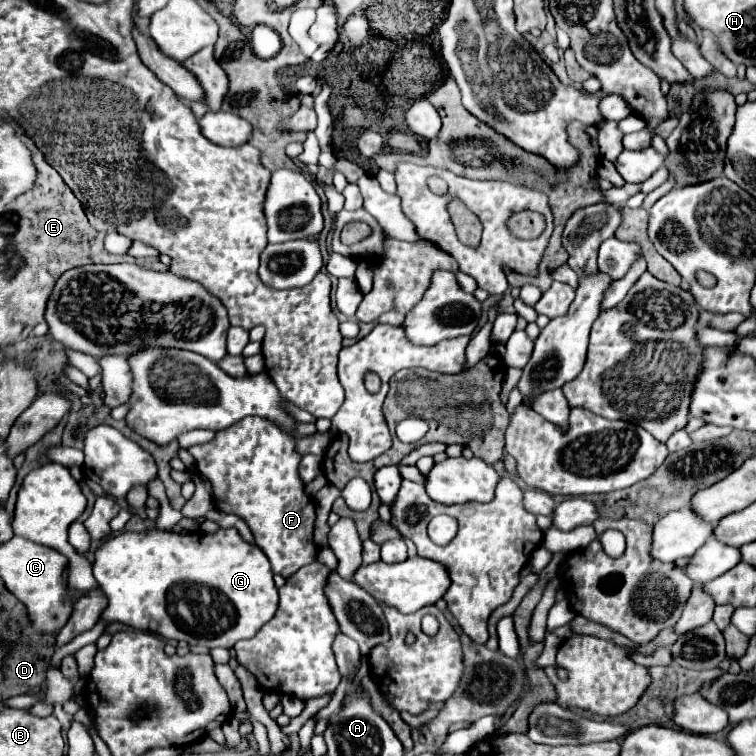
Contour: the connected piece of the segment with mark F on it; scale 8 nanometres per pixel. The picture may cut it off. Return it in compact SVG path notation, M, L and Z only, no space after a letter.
M254 415L254 417L244 417L242 421L230 425L224 431L218 431L216 441L190 447L188 453L194 457L196 469L204 477L208 477L214 487L216 509L220 509L224 513L234 513L248 523L256 545L268 555L274 573L278 573L286 579L292 573L296 573L302 565L316 561L318 547L312 539L316 511L314 511L312 499L304 491L304 481L300 481L298 467L300 467L302 455L296 453L296 437L292 433L282 431L276 423L272 423L264 417Z

